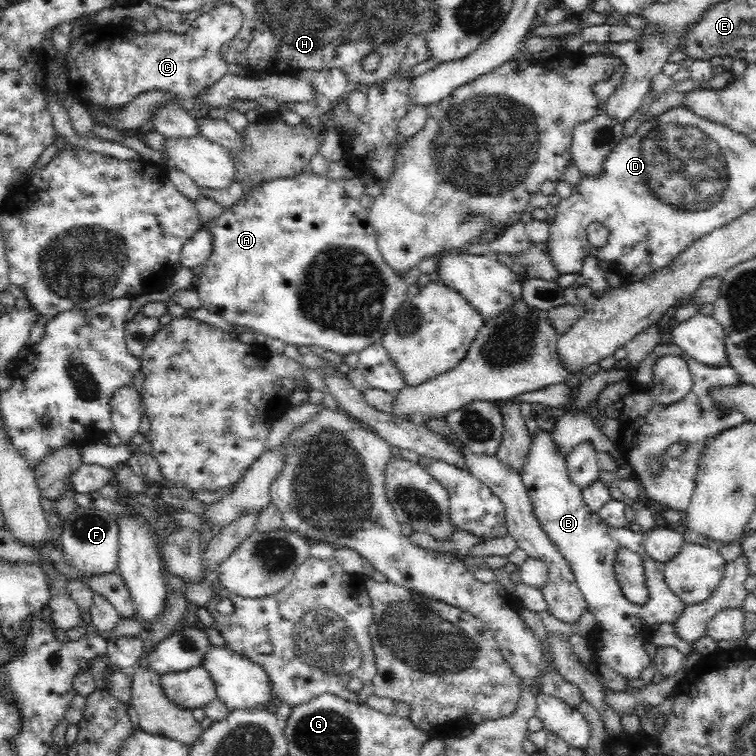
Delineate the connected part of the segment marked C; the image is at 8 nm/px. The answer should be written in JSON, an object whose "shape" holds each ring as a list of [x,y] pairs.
{"shape":[[[232,3],[216,6],[210,12],[198,15],[184,34],[157,30],[156,32],[139,33],[130,29],[127,24],[98,24],[93,29],[82,34],[77,40],[72,40],[68,54],[69,90],[73,96],[91,110],[100,111],[104,124],[113,123],[115,114],[119,113],[129,102],[132,102],[140,92],[165,90],[177,98],[177,104],[184,110],[192,111],[200,108],[198,98],[202,90],[220,81],[227,74],[227,63],[221,59],[222,45],[242,28],[244,17],[242,10]]]}

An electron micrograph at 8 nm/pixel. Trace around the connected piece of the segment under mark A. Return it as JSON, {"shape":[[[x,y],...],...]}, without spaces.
{"shape":[[[309,170],[292,178],[276,178],[268,182],[255,185],[248,196],[240,196],[232,208],[223,208],[221,216],[204,222],[204,229],[212,237],[212,252],[209,259],[204,260],[202,266],[196,271],[194,288],[199,293],[202,306],[219,314],[233,325],[246,326],[258,330],[270,338],[282,340],[287,345],[296,346],[320,346],[322,350],[332,350],[336,354],[346,356],[355,352],[358,354],[371,344],[380,343],[388,323],[394,316],[397,308],[408,299],[408,284],[383,259],[378,248],[375,230],[368,220],[369,210],[359,204],[359,199],[350,198],[342,185],[342,182],[330,180],[324,175],[315,175]]]}

